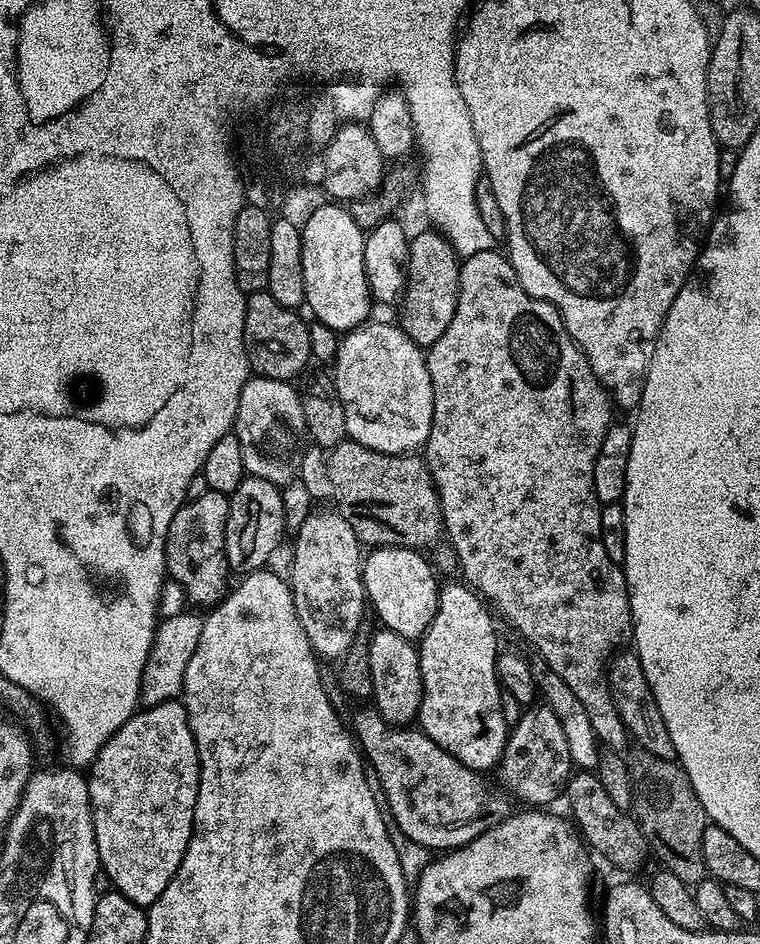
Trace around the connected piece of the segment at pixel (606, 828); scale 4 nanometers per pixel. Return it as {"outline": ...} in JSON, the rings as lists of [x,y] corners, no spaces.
{"outline":[[[573,771],[568,780],[566,801],[572,811],[571,819],[582,837],[583,843],[591,847],[600,856],[605,856],[616,868],[624,872],[632,872],[649,855],[648,841],[640,832],[640,826],[625,809],[614,806],[606,794],[606,786],[602,786],[599,775],[595,771]]]}

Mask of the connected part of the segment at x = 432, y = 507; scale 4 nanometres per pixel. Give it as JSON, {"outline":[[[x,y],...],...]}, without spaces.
{"outline":[[[351,438],[327,453],[328,470],[335,507],[345,516],[364,546],[391,546],[393,548],[415,548],[425,550],[436,539],[445,535],[444,511],[440,508],[440,495],[436,492],[436,481],[428,468],[427,459],[416,454],[379,452],[362,446]]]}

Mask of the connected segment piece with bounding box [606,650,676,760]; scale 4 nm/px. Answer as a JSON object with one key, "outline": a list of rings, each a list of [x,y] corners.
{"outline":[[[617,651],[606,665],[606,679],[614,706],[639,751],[649,752],[663,760],[676,760],[674,742],[670,742],[670,730],[666,730],[666,722],[662,722],[662,710],[658,710],[658,702],[654,702],[646,674],[642,674],[642,662],[635,651],[624,651]]]}

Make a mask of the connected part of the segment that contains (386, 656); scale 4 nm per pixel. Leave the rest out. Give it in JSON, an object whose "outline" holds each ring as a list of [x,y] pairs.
{"outline":[[[381,627],[380,632],[371,633],[368,641],[368,661],[370,678],[374,678],[374,690],[371,699],[376,700],[375,711],[388,724],[408,726],[420,715],[420,703],[424,693],[420,654],[413,641],[394,634],[389,628]]]}

